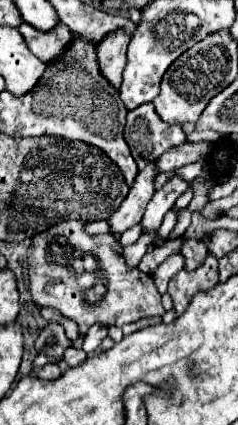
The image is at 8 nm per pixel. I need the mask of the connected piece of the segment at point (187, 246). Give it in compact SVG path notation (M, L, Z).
M187 239L183 243L180 252L185 258L185 270L189 270L189 272L191 272L191 270L195 270L204 262L208 255L208 250L205 251L202 244L205 245L203 240L197 239Z

